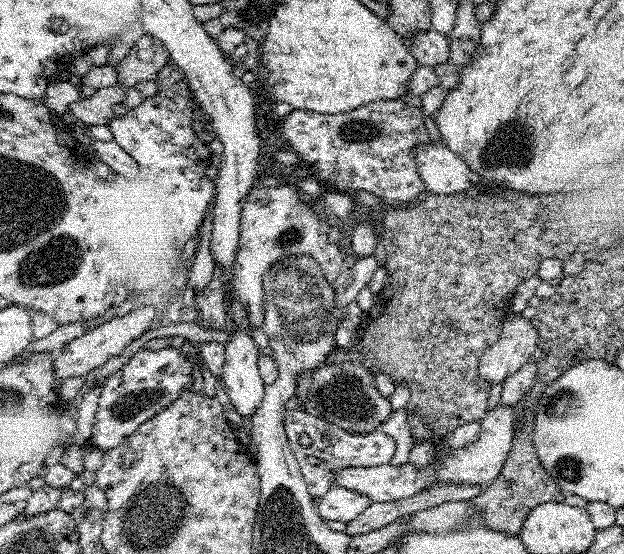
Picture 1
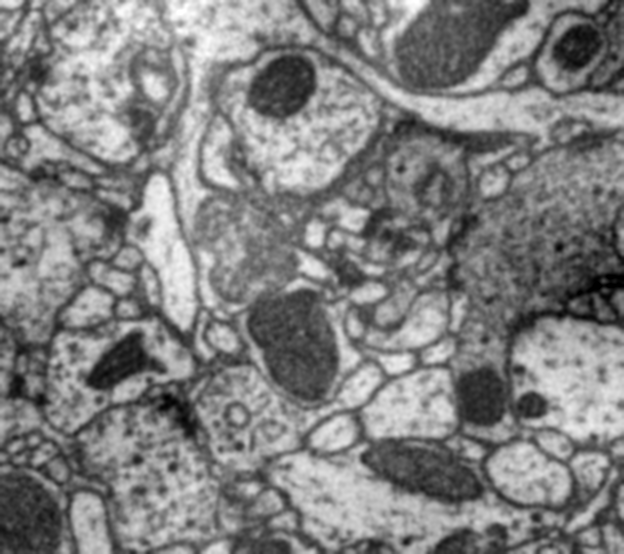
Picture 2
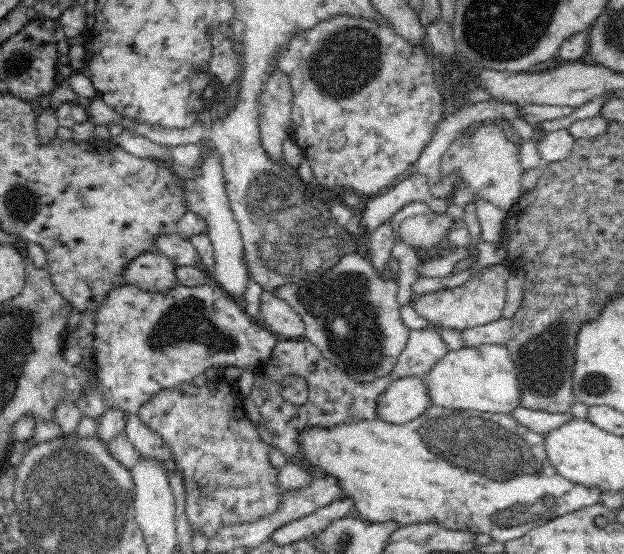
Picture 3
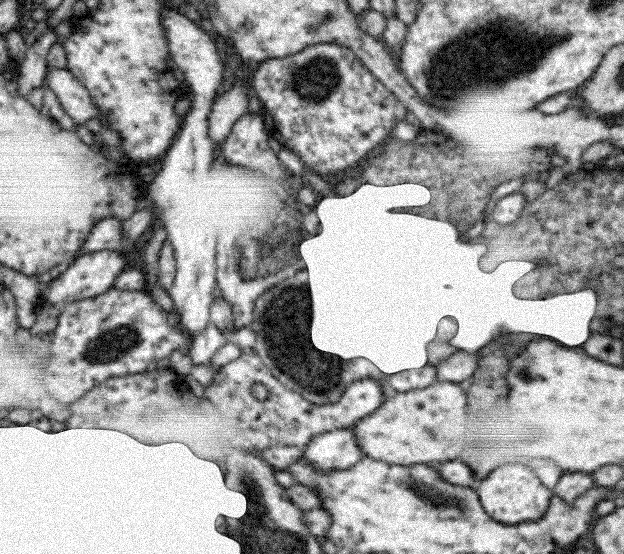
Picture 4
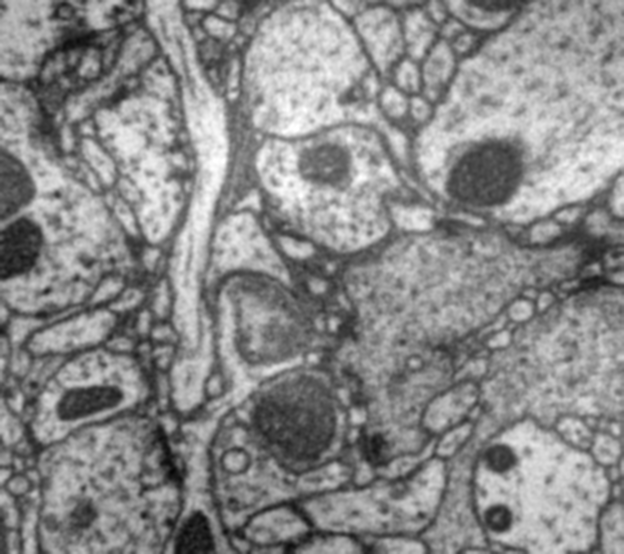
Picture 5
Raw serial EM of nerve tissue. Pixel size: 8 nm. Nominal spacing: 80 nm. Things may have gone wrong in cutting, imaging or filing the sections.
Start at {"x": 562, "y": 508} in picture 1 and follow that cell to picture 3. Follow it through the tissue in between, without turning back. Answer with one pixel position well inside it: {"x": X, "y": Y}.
{"x": 584, "y": 454}

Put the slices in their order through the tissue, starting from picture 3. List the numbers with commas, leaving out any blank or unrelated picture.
3, 2, 4, 5, 1

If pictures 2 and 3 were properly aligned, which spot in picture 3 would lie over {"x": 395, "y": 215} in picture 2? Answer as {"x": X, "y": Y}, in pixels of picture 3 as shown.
{"x": 453, "y": 196}

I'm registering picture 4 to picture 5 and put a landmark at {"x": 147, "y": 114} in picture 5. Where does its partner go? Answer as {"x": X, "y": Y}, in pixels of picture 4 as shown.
{"x": 120, "y": 37}

